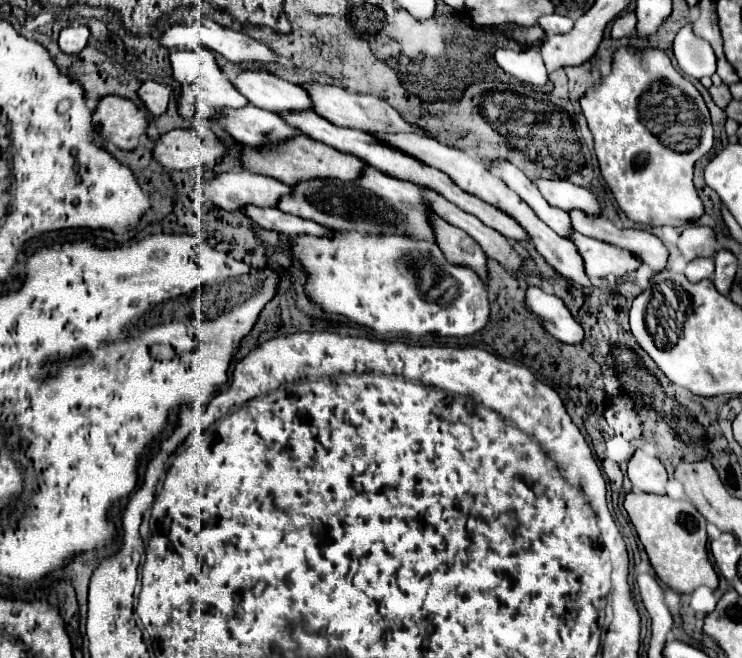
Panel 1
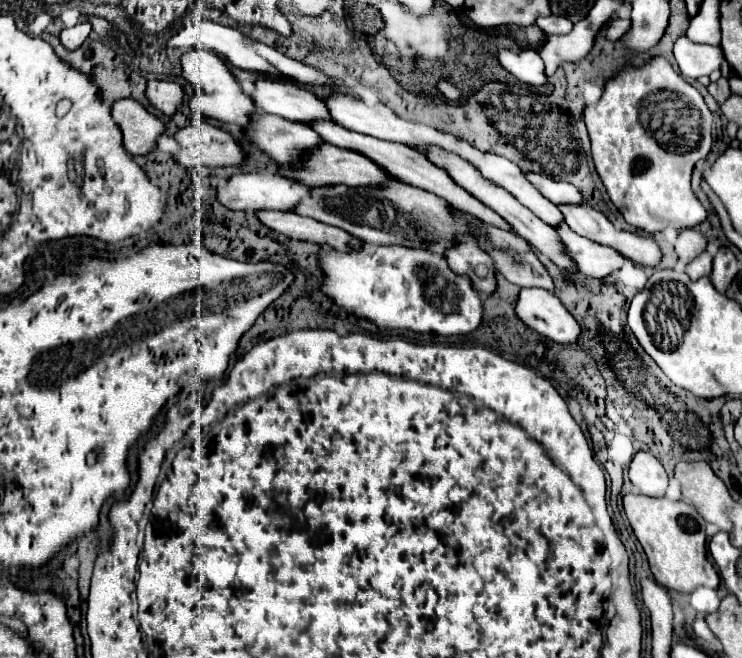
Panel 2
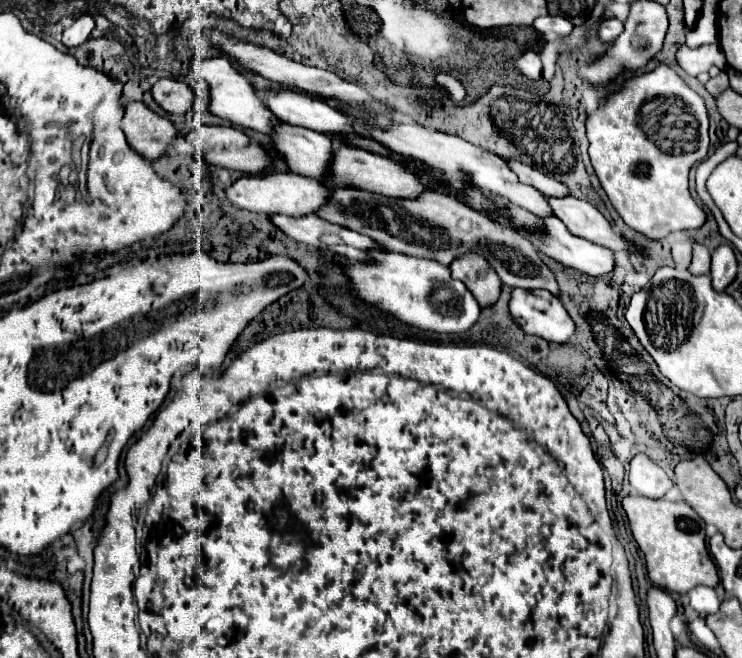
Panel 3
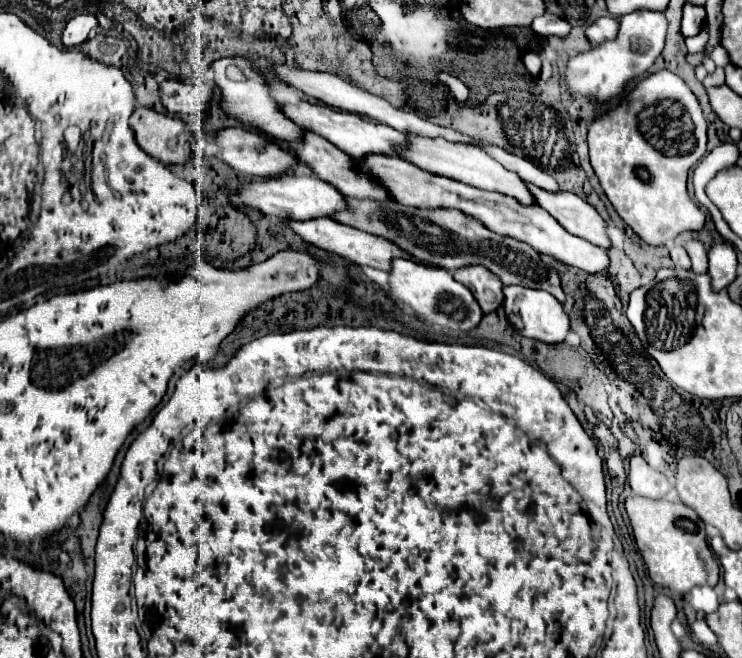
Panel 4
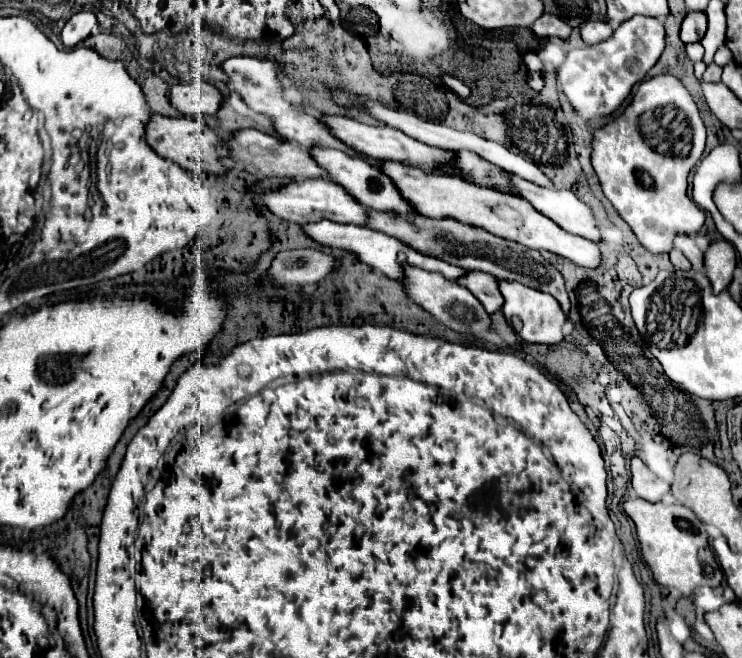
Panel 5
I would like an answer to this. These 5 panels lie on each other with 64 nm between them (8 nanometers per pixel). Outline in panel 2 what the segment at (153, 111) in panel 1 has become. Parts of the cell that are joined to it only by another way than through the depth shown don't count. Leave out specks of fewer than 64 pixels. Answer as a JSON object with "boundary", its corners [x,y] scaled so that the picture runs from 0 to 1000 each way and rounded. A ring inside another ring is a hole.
{"boundary":[[[199,122],[197,128],[197,149],[216,170],[237,170],[245,155],[245,146],[248,146],[248,137],[237,125]]]}

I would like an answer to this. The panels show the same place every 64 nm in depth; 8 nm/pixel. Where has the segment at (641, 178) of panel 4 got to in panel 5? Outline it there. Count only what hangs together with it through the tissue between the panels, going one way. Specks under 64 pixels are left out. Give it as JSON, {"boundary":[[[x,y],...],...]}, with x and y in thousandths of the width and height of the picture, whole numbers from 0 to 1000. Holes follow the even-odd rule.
{"boundary":[[[887,112],[863,125],[841,170],[798,204],[798,252],[809,271],[814,298],[844,334],[857,362],[876,383],[903,383],[911,356],[941,353],[951,334],[949,322],[927,301],[927,264],[951,222],[951,191],[925,131],[906,112]]]}

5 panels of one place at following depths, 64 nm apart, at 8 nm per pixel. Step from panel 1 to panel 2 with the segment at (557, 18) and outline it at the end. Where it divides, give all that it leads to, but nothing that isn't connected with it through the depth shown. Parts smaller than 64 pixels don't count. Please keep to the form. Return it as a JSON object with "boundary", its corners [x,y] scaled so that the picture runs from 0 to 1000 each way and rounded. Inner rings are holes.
{"boundary":[[[747,21],[722,30],[722,36],[725,36],[739,55],[744,55],[744,52],[765,52],[765,49],[771,46],[771,33],[768,33],[765,27],[760,27],[760,24],[747,24]]]}

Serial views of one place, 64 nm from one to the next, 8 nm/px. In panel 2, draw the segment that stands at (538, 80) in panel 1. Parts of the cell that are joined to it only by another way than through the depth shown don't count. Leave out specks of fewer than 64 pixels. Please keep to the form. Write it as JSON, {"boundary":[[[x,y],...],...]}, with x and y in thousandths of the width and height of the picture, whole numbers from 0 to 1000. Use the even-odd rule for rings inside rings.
{"boundary":[[[709,73],[704,79],[674,76],[671,94],[677,97],[677,103],[682,109],[687,109],[701,125],[709,125],[709,128],[717,128],[717,131],[736,128],[733,94],[730,94],[728,82],[717,73]]]}

